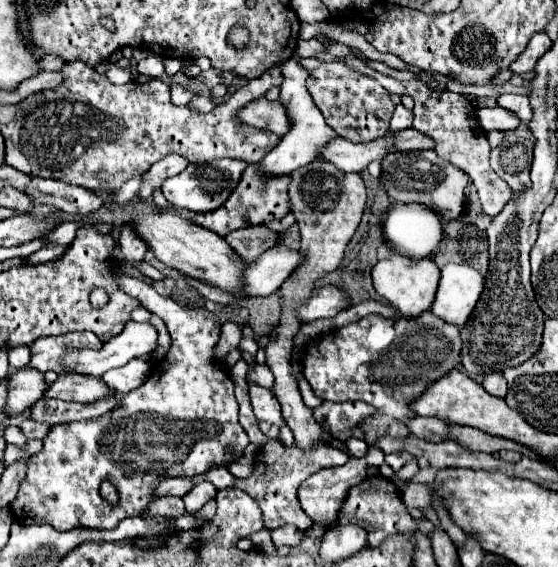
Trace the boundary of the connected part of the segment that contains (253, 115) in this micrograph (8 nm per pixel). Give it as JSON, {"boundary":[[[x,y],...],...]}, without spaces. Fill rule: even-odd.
{"boundary":[[[264,97],[254,99],[246,107],[238,109],[236,117],[246,125],[252,125],[252,127],[264,129],[264,131],[274,131],[280,137],[290,129],[290,121],[288,121],[288,115],[286,115],[282,103],[268,101]]]}

